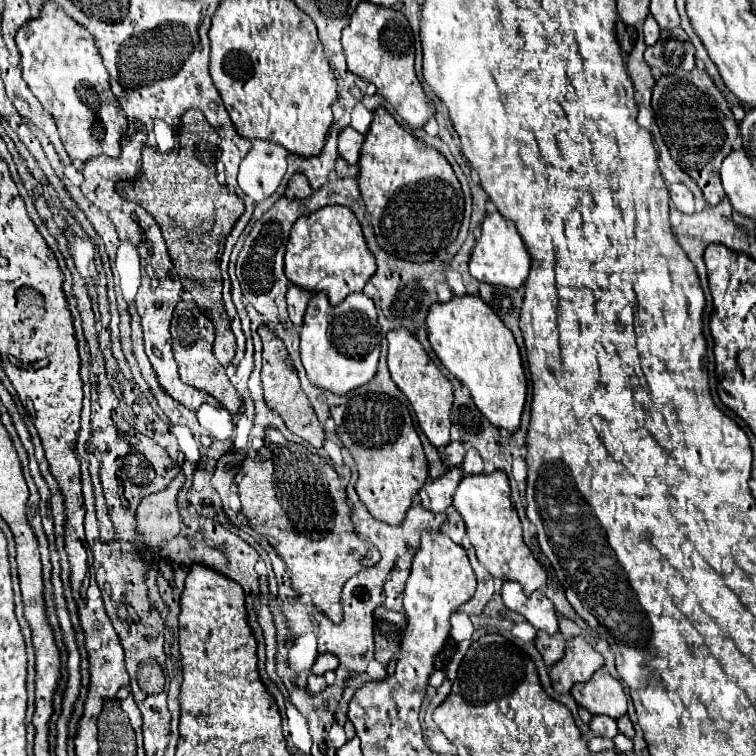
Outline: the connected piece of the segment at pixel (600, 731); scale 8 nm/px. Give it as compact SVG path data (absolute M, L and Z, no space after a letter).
M603 714L593 716L593 720L589 722L589 728L595 736L601 736L601 738L615 738L619 734L615 720L609 716L603 716Z

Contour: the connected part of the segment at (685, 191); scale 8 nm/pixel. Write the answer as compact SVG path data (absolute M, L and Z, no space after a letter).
M679 182L671 184L669 186L669 194L671 194L671 200L673 200L673 204L675 204L675 208L679 212L685 212L685 214L693 214L695 212L693 194L685 184L679 184Z

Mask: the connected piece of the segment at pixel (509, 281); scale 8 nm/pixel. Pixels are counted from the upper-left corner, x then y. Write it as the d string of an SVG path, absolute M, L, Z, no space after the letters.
M499 212L487 214L481 224L481 238L477 240L473 254L471 254L471 262L469 262L471 276L475 276L477 280L487 282L487 284L519 288L529 274L529 264L531 264L531 258L521 242L521 236L519 236L515 224L507 218L503 218Z

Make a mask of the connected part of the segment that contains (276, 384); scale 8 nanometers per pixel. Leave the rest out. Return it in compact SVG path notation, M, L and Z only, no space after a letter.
M261 326L257 328L261 340L263 340L263 370L261 370L261 384L263 384L263 390L265 390L265 402L269 408L273 408L285 422L285 426L301 436L303 440L307 440L313 448L321 448L323 444L323 428L313 412L313 406L309 404L307 396L303 394L301 386L299 386L299 378L297 378L297 370L295 366L291 366L291 360L289 360L289 354L287 354L287 348L285 344L267 328L267 326Z

